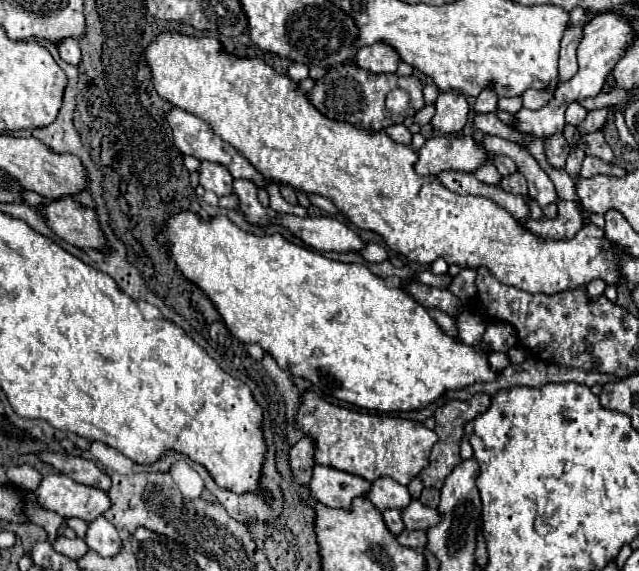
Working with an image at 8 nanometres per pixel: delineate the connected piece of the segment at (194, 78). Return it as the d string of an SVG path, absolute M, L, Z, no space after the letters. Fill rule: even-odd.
M174 31L160 33L146 47L146 63L152 71L154 89L162 99L204 119L212 131L238 149L264 179L302 189L304 193L330 197L330 201L356 227L378 233L392 251L402 253L414 263L430 265L442 257L448 265L456 263L462 269L476 269L484 265L500 283L524 289L528 293L548 295L586 285L598 277L606 283L618 283L622 279L618 259L614 257L614 251L618 249L594 223L582 227L576 237L568 241L540 239L528 233L520 221L516 221L494 201L486 197L452 193L442 187L434 175L422 177L414 173L414 163L418 157L416 151L408 145L394 143L384 131L374 133L354 127L352 123L324 117L290 77L276 73L258 57L236 57L226 53L216 37L190 37Z

